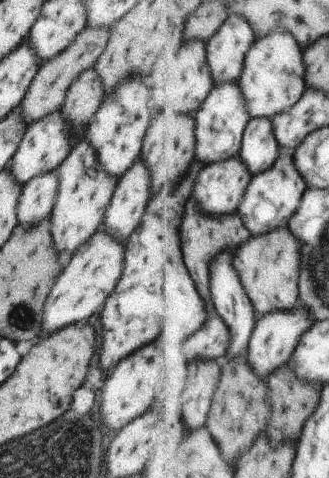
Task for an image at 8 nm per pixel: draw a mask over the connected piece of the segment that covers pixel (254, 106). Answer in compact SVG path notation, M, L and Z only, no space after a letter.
M275 32L257 37L248 51L244 68L237 83L242 87L253 118L274 118L289 111L307 92L308 69L304 59L305 47L289 32Z

